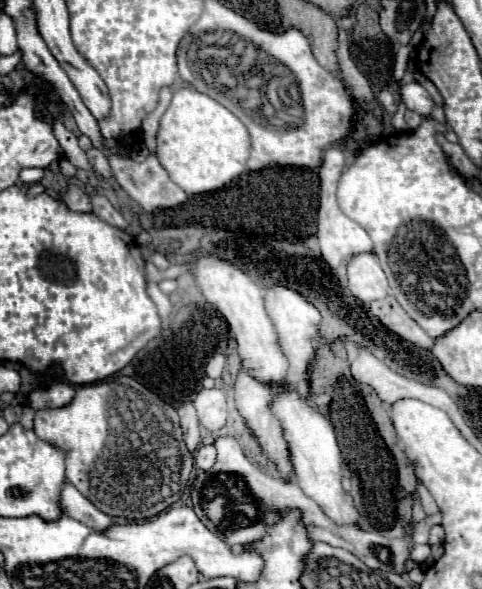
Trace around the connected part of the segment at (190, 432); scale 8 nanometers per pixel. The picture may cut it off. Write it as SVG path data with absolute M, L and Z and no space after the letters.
M186 402L178 408L178 414L180 414L180 424L182 424L182 430L184 430L184 440L188 444L190 450L194 450L198 444L200 444L200 422L196 418L196 410L194 410L194 404L192 402Z

